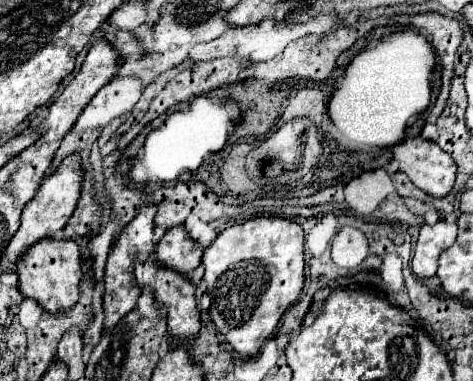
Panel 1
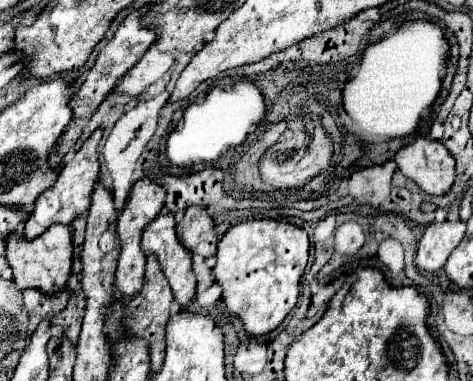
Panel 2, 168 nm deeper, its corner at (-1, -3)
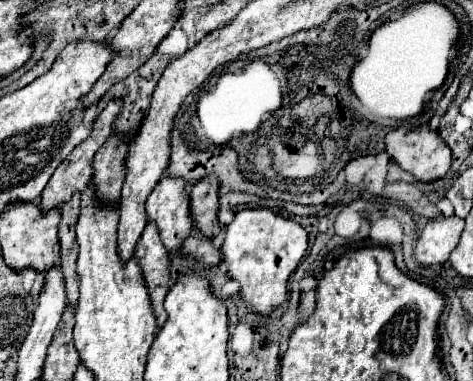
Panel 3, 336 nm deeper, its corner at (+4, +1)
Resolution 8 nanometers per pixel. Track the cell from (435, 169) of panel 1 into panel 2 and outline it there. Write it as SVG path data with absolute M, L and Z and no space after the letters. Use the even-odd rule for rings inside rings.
M417 138L397 152L395 162L425 194L447 194L455 182L455 158L437 140Z

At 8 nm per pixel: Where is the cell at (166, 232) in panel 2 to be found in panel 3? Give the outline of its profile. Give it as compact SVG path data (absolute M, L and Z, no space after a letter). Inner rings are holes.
M164 174L148 196L146 212L148 220L158 224L160 238L168 250L180 248L194 228L190 194L186 192L186 182L182 178Z

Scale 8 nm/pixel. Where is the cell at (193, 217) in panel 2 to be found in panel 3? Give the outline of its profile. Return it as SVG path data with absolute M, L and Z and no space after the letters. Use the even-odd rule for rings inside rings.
M206 176L200 182L196 182L190 190L192 198L192 218L196 222L196 228L206 236L214 238L220 230L218 224L218 178Z

